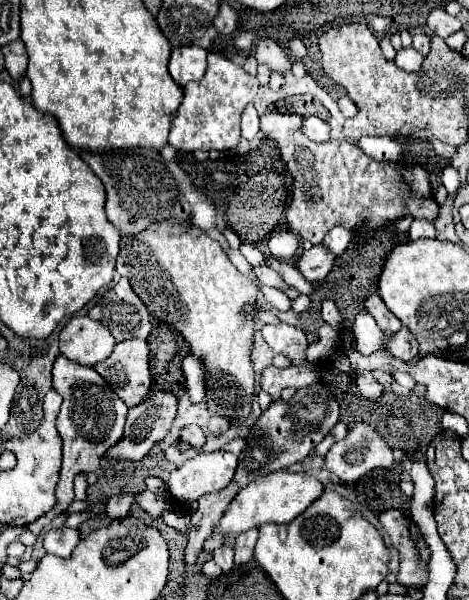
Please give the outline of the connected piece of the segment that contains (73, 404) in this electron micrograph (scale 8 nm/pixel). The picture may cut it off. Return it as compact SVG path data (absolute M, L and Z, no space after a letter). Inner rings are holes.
M59 355L53 365L53 389L63 397L63 405L57 415L57 431L61 433L63 439L63 467L59 471L59 483L55 489L55 497L57 497L55 507L45 515L41 515L35 523L27 525L27 529L35 535L39 535L43 527L49 525L57 515L65 513L69 505L75 501L73 479L77 473L85 471L85 473L95 473L101 479L113 479L113 475L105 471L99 465L99 461L107 451L107 445L115 445L121 439L125 417L129 411L129 407L111 391L111 387L93 367L77 365L63 355Z

